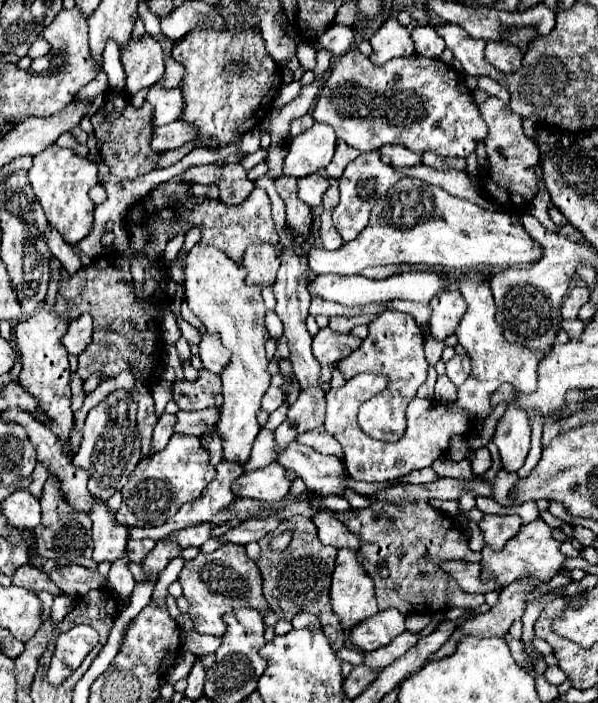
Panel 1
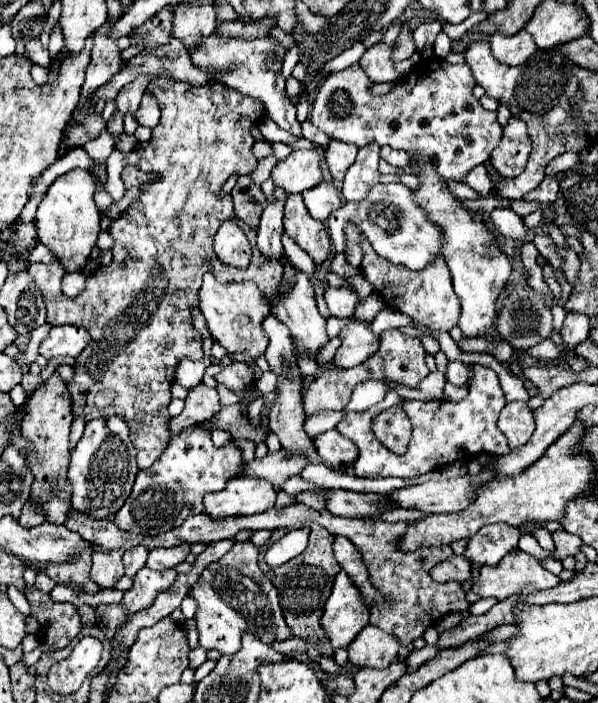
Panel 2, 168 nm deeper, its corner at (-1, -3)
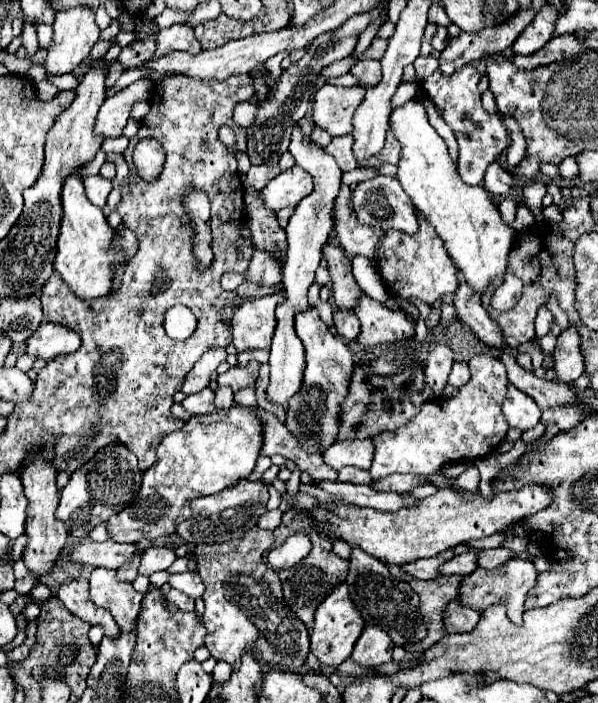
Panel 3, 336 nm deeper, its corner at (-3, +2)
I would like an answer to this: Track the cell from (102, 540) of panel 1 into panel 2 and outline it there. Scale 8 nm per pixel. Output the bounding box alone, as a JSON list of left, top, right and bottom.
[90,547,124,587]

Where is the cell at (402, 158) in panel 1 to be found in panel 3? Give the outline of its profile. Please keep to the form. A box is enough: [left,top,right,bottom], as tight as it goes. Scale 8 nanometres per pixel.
[376,132,400,164]

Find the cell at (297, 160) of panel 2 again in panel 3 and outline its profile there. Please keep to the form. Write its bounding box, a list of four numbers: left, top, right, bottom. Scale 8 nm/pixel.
[260,166,312,212]

